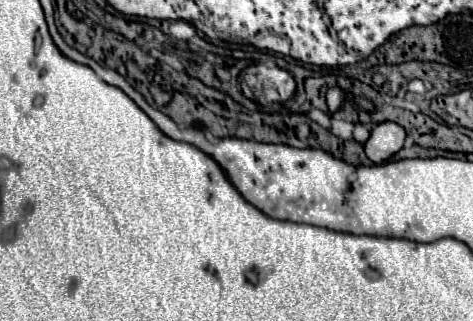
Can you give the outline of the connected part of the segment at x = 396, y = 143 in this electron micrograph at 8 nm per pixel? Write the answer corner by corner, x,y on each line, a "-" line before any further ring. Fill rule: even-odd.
380,122
372,128
364,150
372,162
384,162
402,148
404,140
406,132
402,126
398,126
396,122

